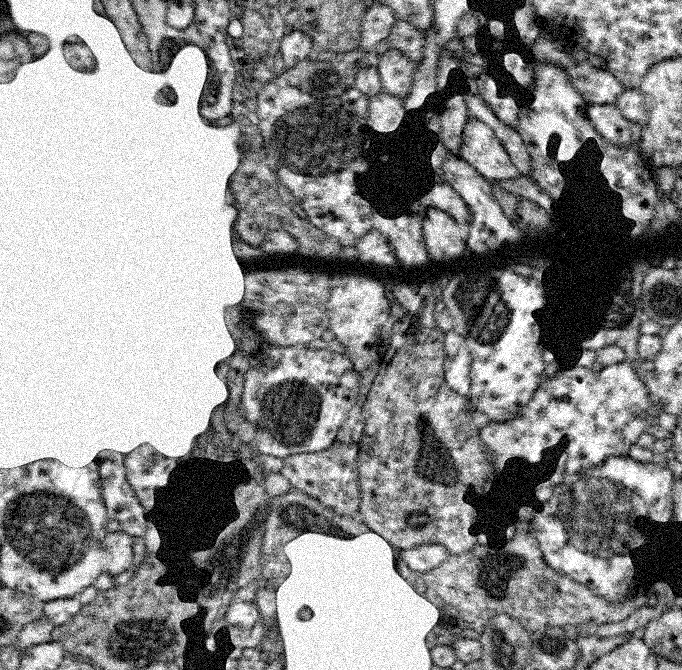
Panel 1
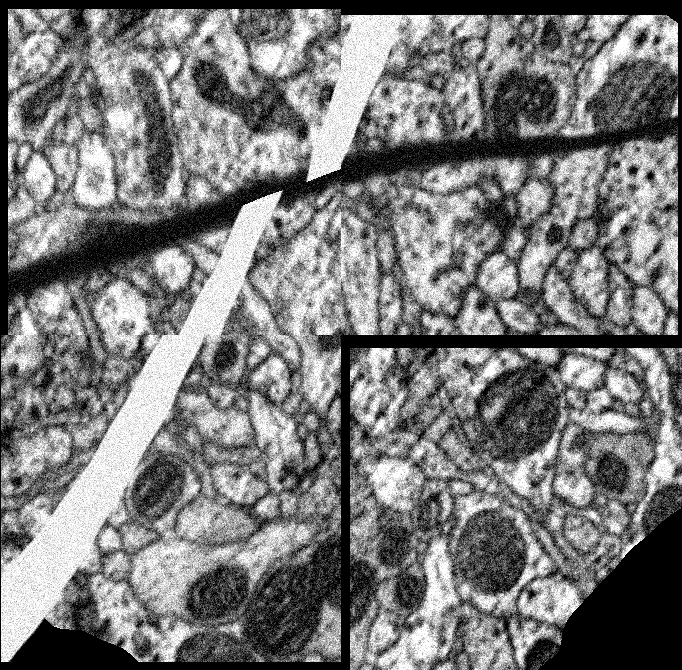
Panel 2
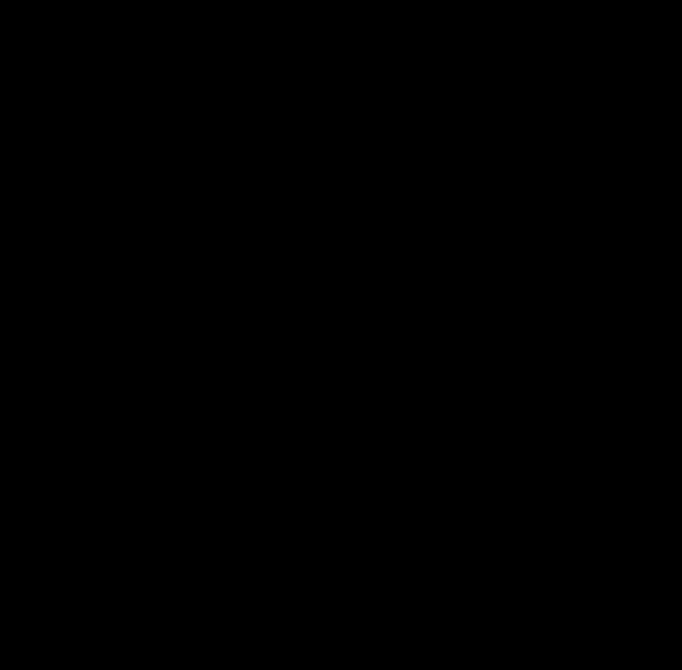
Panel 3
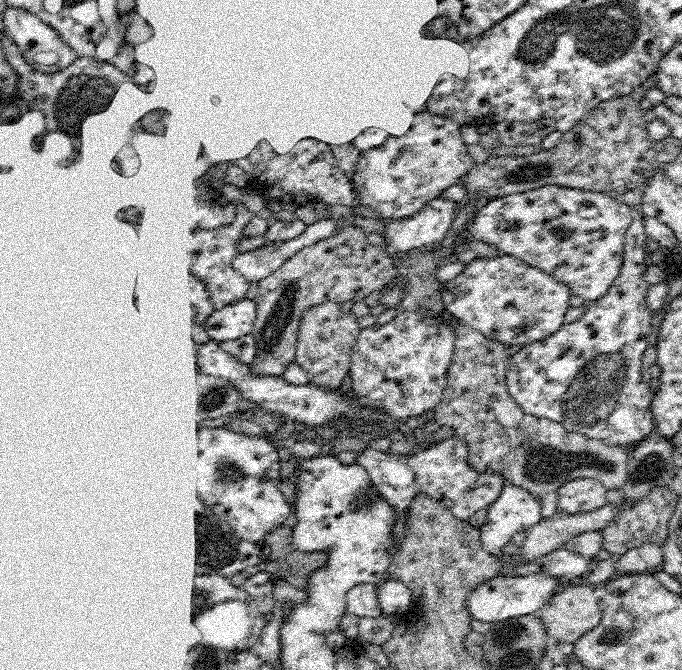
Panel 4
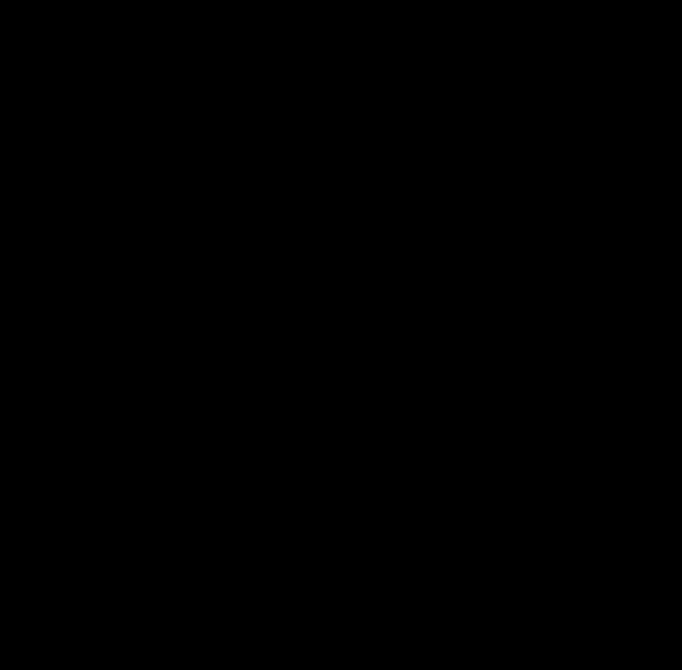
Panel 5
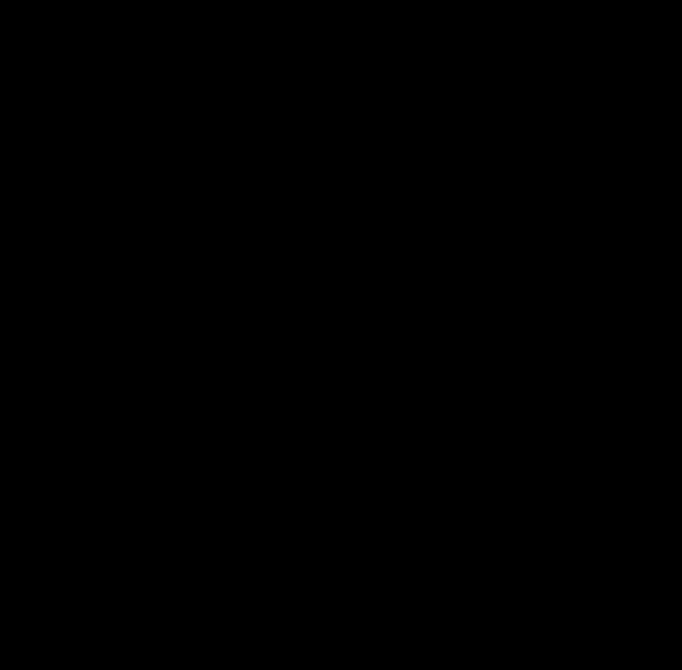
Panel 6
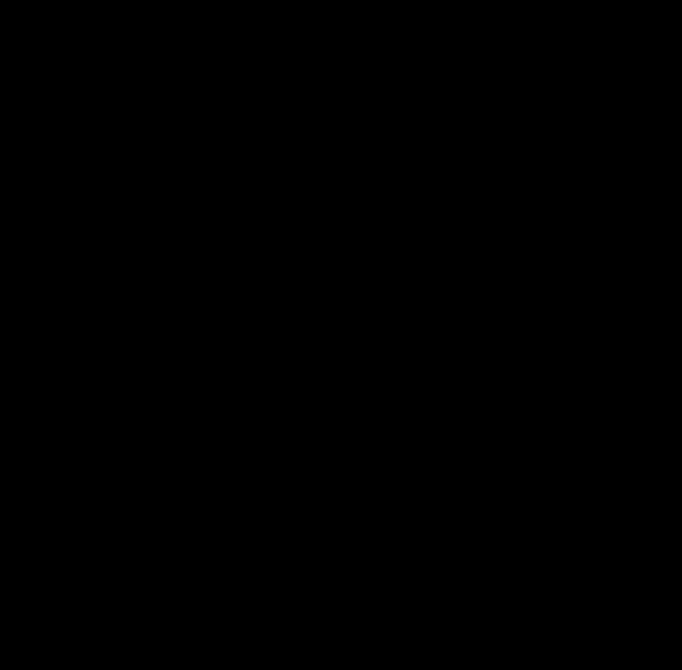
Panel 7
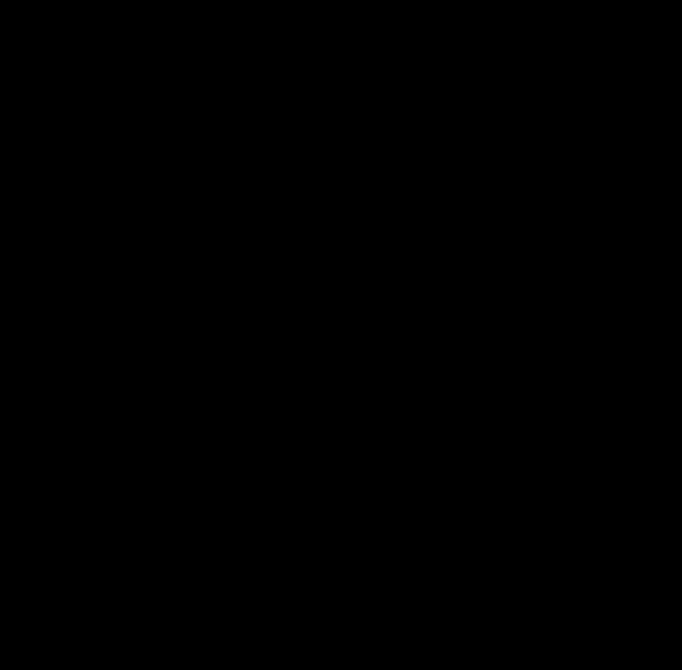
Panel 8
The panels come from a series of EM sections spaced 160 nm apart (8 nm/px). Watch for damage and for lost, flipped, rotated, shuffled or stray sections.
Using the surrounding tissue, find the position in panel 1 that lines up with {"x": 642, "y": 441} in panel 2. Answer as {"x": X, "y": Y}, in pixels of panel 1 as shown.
{"x": 361, "y": 15}

